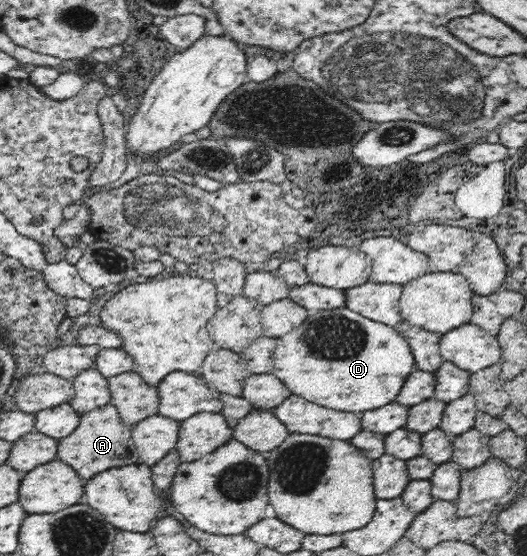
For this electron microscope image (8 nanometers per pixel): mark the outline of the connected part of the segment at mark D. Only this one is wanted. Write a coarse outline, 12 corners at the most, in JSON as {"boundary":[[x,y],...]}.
{"boundary":[[346,306],[276,339],[293,394],[352,413],[415,369],[396,327]]}

